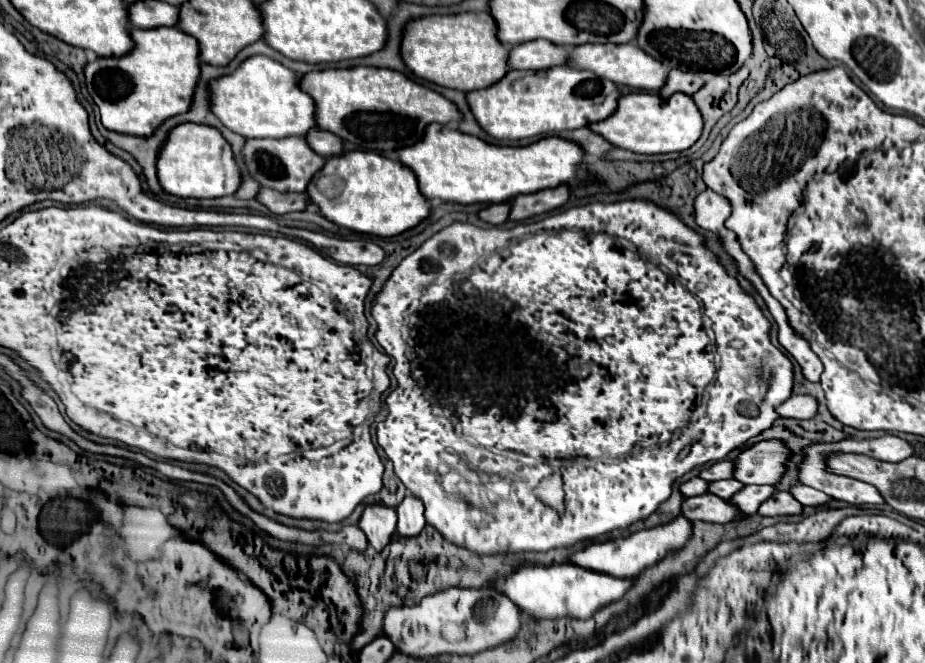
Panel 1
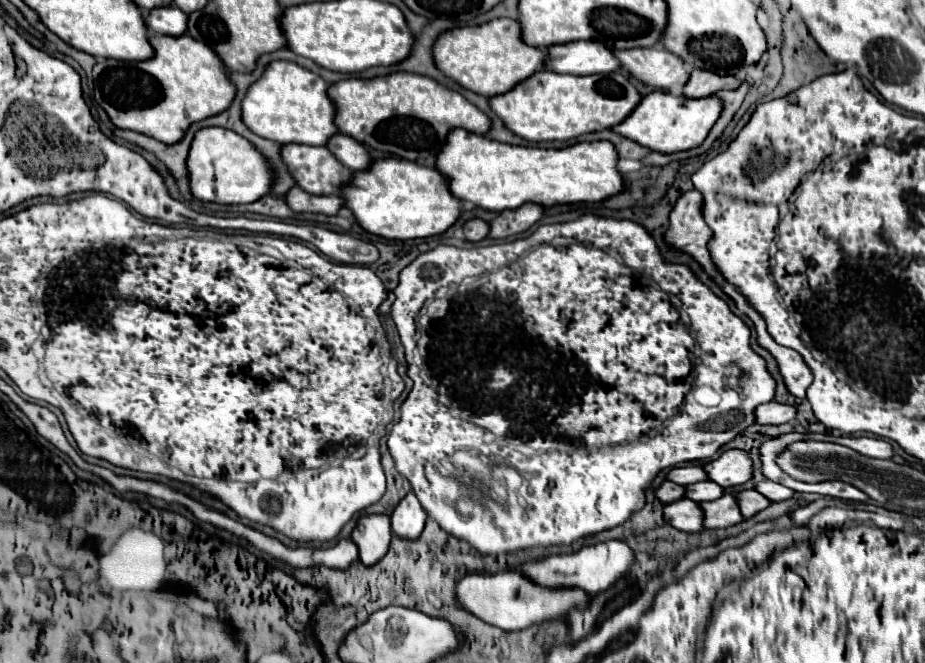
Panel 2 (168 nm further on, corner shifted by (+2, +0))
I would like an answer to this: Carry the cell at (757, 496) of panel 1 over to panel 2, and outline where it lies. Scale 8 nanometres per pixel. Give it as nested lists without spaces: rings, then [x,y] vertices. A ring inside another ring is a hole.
[[[724,492],[720,500],[712,500],[706,504],[700,504],[702,512],[704,512],[704,520],[702,526],[706,530],[714,530],[714,528],[728,528],[734,524],[742,522],[742,516],[738,512],[736,500],[730,492]]]

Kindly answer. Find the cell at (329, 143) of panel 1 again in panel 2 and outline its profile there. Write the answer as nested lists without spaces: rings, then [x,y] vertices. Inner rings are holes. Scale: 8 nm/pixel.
[[[336,134],[330,138],[328,142],[328,150],[350,170],[354,172],[362,172],[366,168],[370,168],[372,158],[366,152],[364,144],[360,144],[358,140],[346,136],[346,134]]]

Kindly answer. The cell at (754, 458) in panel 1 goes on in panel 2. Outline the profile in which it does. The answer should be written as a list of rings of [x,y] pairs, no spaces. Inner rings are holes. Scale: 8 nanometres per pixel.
[[[726,450],[712,462],[702,464],[708,480],[722,488],[734,488],[752,478],[752,460],[742,450]]]

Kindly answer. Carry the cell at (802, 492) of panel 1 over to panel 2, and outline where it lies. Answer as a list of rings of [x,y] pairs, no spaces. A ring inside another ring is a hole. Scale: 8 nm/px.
[[[762,480],[762,482],[756,482],[754,484],[754,490],[760,492],[764,498],[768,498],[770,502],[780,502],[780,500],[788,500],[792,498],[792,490],[778,484],[778,482],[768,482],[768,480]]]

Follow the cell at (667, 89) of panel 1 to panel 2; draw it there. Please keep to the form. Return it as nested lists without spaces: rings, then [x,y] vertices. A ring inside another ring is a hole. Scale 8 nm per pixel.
[[[694,70],[684,88],[684,96],[704,98],[704,96],[712,96],[720,90],[736,90],[740,84],[742,84],[742,80],[736,76],[718,76],[708,70]]]

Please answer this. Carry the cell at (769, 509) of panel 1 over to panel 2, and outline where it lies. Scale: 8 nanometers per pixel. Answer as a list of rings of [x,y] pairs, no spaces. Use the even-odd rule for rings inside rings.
[[[740,490],[740,492],[734,492],[734,498],[738,502],[738,508],[740,508],[740,514],[744,518],[752,518],[756,512],[764,510],[766,506],[770,506],[770,500],[762,498],[762,494],[754,492],[754,490]]]

